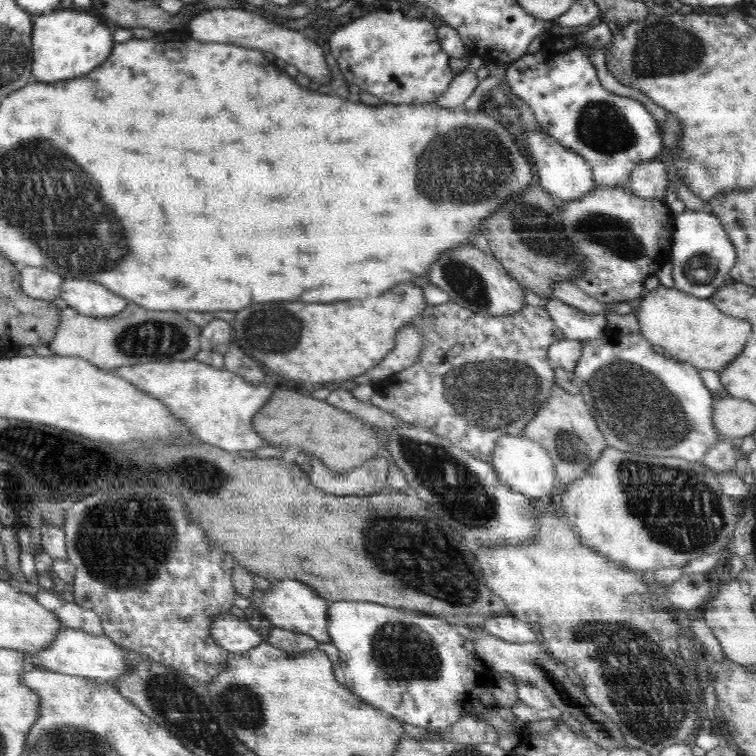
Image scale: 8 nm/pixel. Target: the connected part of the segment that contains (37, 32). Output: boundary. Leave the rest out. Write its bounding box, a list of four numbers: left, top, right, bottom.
[31,9,114,83]

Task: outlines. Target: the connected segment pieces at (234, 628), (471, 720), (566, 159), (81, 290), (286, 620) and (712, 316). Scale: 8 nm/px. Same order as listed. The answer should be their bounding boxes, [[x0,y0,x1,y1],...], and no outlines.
[[210,612,265,654],[427,716,499,745],[490,103,597,202],[59,277,130,317],[249,579,330,642],[636,283,753,372]]

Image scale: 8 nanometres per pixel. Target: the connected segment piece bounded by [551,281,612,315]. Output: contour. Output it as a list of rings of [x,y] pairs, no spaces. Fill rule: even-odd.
[[[570,281],[556,284],[551,298],[560,299],[564,304],[579,308],[586,314],[607,315],[612,310],[610,305],[590,297],[586,291]]]

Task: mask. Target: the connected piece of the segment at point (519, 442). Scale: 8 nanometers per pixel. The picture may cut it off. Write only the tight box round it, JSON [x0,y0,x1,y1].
[488,434,557,499]

